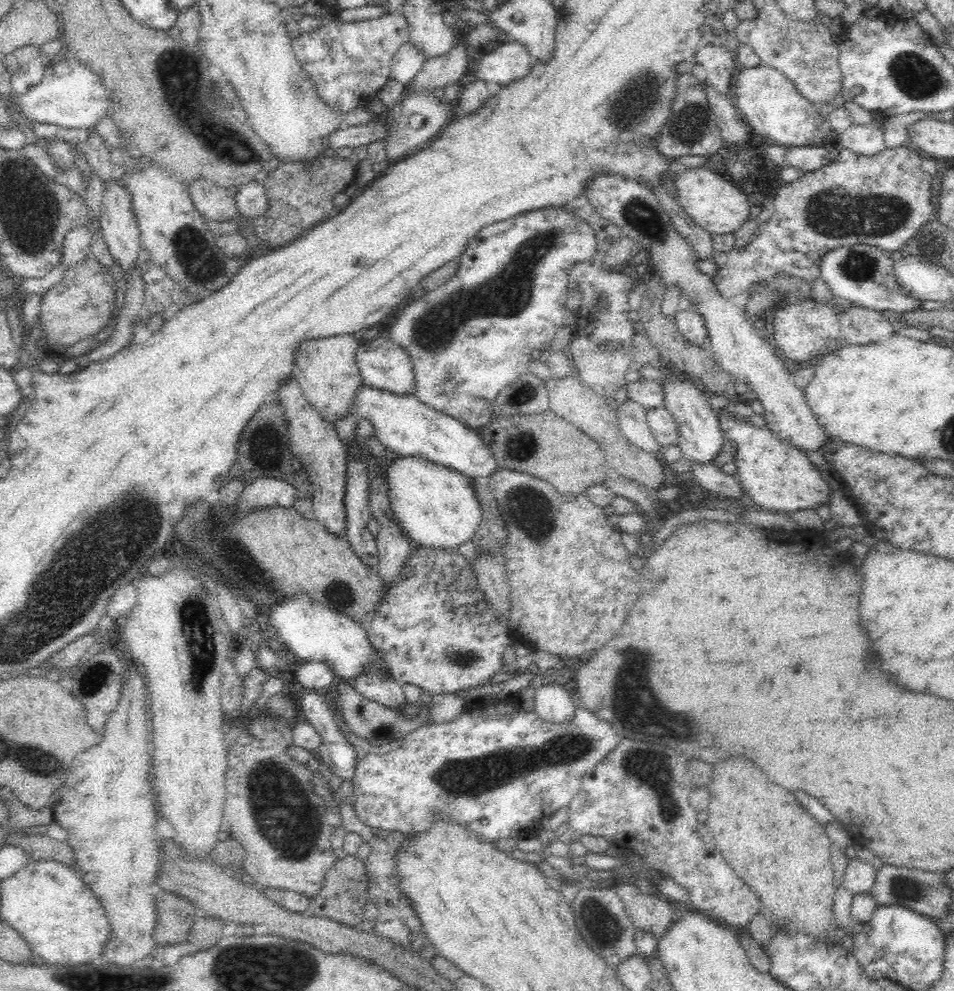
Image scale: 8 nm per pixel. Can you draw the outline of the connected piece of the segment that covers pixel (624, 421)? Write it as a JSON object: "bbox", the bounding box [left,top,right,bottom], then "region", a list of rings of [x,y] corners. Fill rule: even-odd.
{"bbox":[616,400,661,456],"region":[[[628,400],[619,404],[616,415],[622,434],[638,448],[660,456],[661,444],[654,438],[647,423],[647,410],[640,404]]]}

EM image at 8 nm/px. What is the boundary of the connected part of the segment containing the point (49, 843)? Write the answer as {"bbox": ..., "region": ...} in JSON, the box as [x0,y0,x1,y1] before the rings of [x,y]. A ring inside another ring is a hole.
{"bbox":[5,834,78,871],"region":[[[45,834],[37,836],[22,836],[6,838],[5,845],[19,847],[30,861],[56,861],[66,864],[78,871],[72,848],[66,841],[58,842]]]}

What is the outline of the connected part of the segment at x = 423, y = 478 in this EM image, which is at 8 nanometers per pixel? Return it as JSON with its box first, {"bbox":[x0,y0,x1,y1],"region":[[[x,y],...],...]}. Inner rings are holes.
{"bbox":[385,456,482,551],"region":[[[391,456],[390,464],[386,468],[385,480],[388,483],[389,501],[394,510],[395,522],[402,527],[414,546],[458,551],[462,544],[472,542],[473,536],[480,526],[479,522],[482,522],[482,511],[471,478],[446,466],[428,461],[424,457]]]}

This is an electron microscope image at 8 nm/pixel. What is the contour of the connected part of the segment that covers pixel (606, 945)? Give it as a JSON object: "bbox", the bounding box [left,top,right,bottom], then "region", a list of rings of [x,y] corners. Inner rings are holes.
{"bbox":[571,886,638,967],"region":[[[615,886],[579,890],[571,904],[576,926],[588,947],[606,963],[617,967],[638,954],[635,944],[636,925],[632,923]]]}

